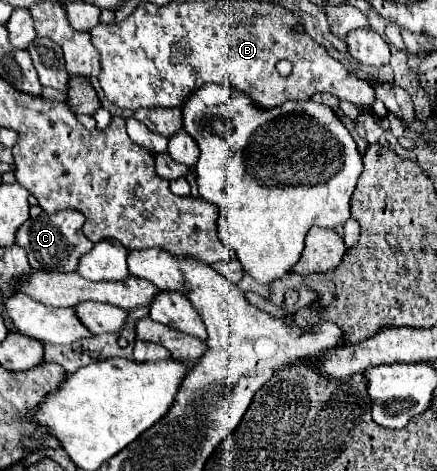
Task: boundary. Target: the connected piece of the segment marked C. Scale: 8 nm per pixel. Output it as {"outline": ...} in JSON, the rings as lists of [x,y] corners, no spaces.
{"outline":[[[62,210],[54,214],[42,214],[38,218],[28,218],[16,232],[16,242],[26,250],[32,270],[46,272],[74,272],[78,268],[78,258],[92,250],[90,242],[82,232],[84,216],[76,210]]]}

